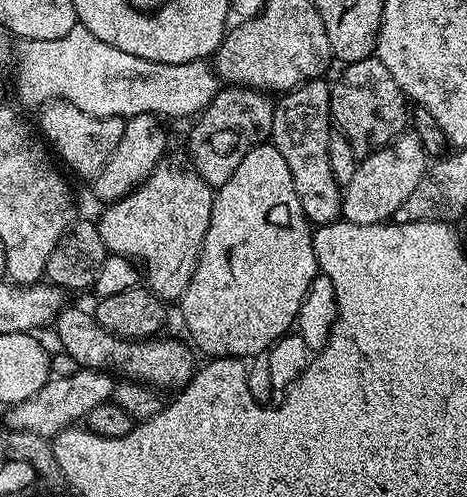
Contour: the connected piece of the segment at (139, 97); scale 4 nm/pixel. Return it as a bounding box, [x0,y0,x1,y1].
[18,25,220,119]

